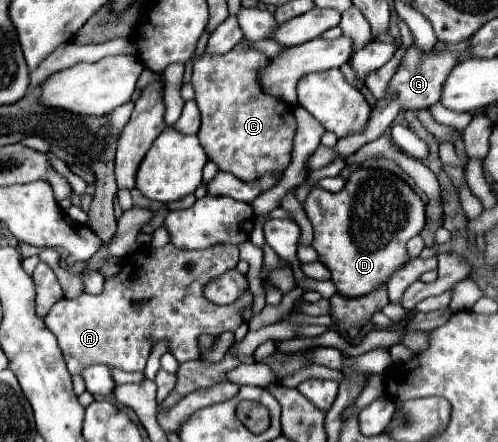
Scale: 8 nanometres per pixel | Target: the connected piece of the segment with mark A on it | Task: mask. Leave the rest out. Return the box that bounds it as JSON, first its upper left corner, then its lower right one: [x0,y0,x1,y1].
[45,244,253,374]

